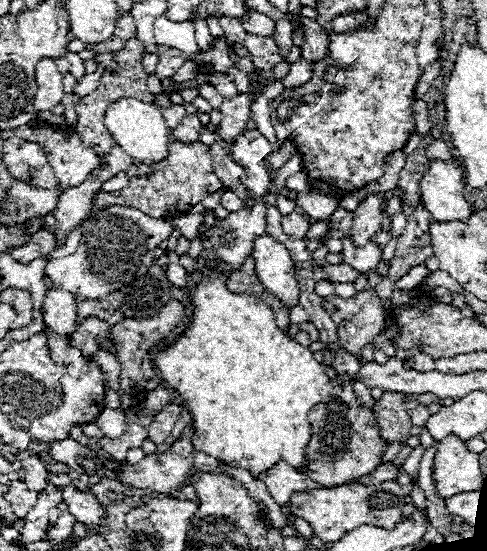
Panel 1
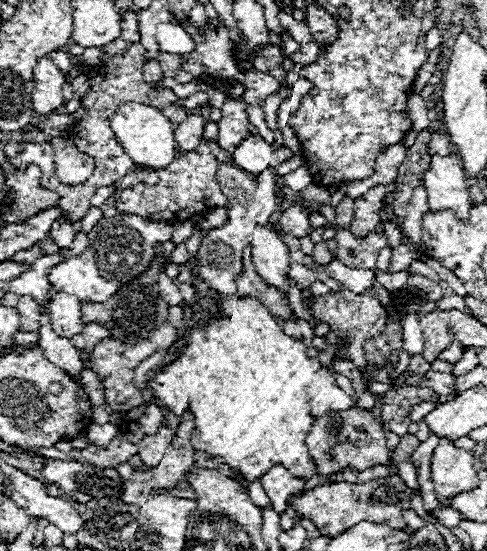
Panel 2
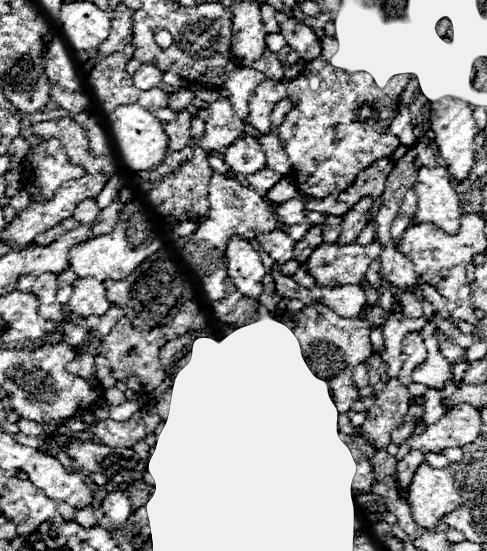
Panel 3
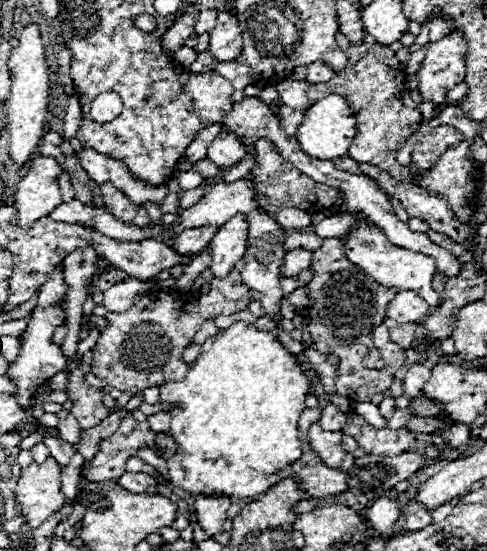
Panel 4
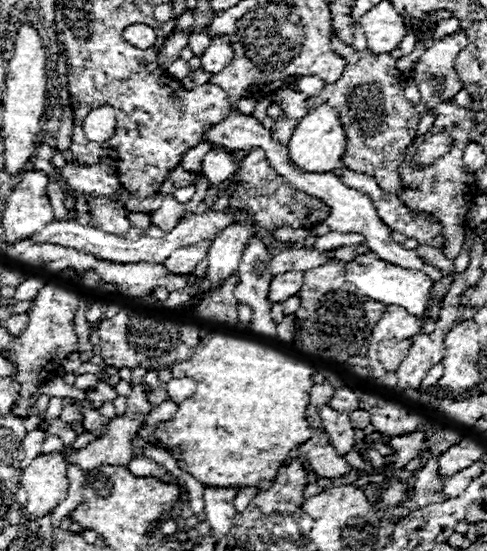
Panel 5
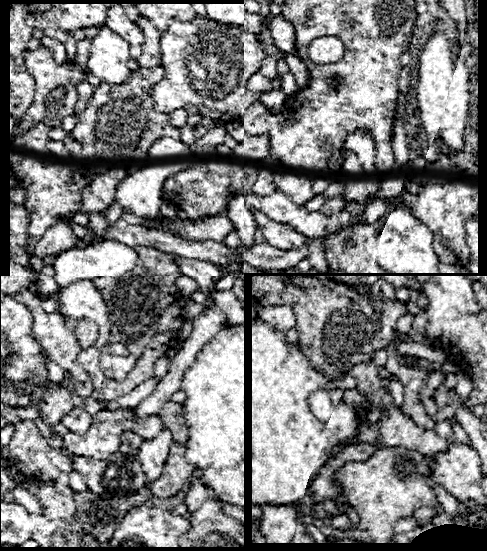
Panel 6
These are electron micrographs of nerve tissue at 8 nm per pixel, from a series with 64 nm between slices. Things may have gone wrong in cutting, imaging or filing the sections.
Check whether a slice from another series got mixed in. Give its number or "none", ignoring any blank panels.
none

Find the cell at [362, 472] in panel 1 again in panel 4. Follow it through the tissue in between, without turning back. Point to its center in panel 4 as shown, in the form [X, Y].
[109, 464]

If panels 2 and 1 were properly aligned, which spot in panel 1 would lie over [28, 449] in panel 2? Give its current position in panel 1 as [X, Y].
[38, 432]

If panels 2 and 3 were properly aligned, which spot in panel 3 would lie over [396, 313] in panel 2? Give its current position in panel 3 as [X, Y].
[377, 333]

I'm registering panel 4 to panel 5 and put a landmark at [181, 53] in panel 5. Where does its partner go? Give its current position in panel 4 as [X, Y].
[186, 41]

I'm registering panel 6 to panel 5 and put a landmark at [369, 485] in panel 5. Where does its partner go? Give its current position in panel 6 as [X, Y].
[124, 505]

